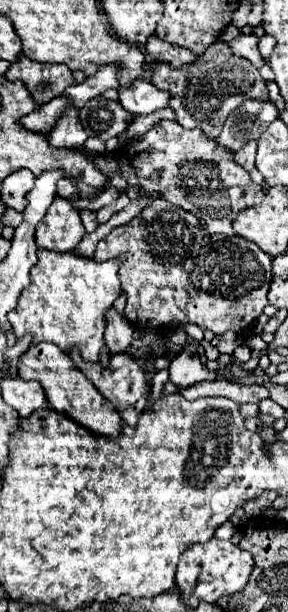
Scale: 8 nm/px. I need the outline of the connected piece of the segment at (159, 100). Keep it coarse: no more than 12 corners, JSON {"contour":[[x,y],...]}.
{"contour":[[147,80],[119,90],[131,114],[151,114],[169,106],[169,92]]}

